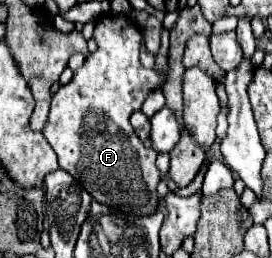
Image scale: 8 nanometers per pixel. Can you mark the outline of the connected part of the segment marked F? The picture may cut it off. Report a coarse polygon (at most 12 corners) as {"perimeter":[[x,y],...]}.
{"perimeter":[[129,18],[53,94],[43,136],[97,202],[151,216],[161,172],[129,116],[167,72]]}

